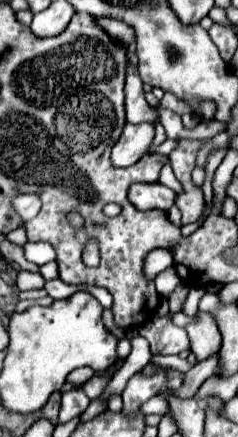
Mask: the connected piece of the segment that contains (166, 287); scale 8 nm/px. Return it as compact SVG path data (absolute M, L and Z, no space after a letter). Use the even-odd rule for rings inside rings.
M173 268L165 270L165 272L163 272L159 278L155 278L155 286L157 286L157 292L159 292L163 298L169 298L169 296L175 292L177 284L179 284L179 278L175 276Z

